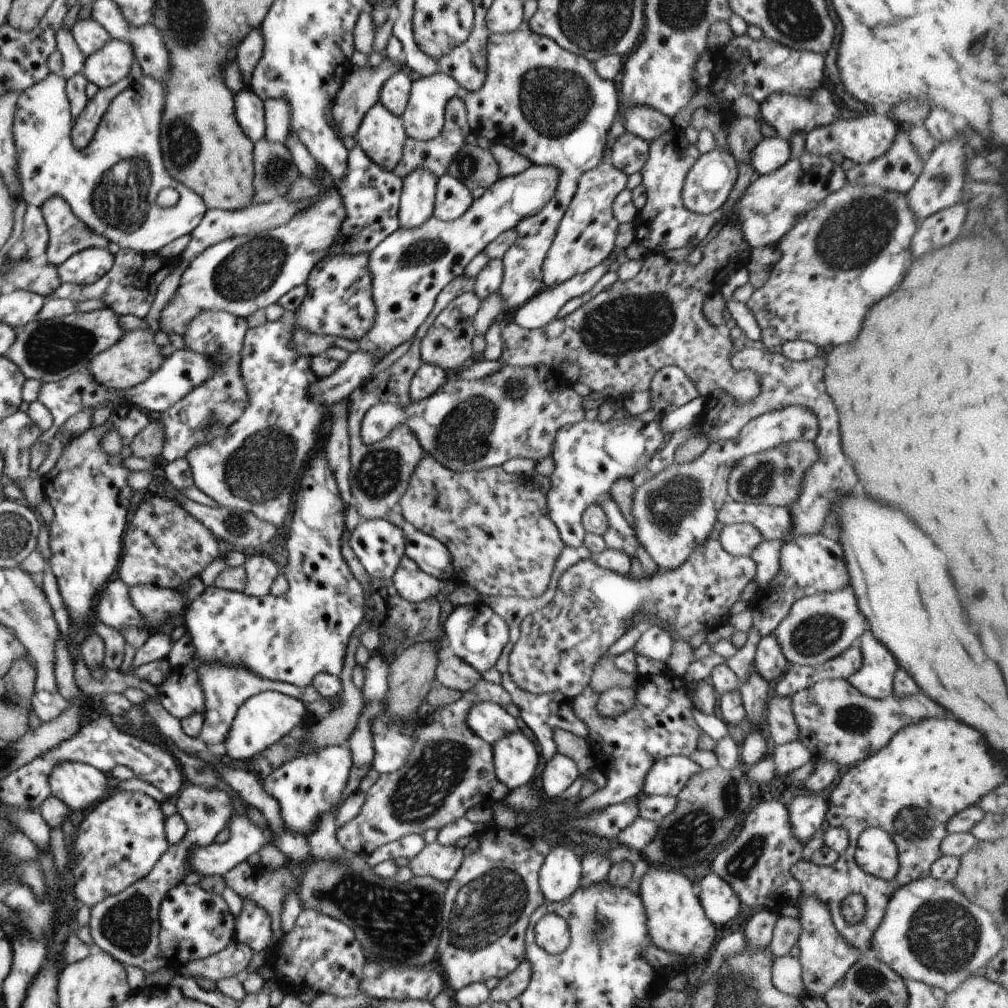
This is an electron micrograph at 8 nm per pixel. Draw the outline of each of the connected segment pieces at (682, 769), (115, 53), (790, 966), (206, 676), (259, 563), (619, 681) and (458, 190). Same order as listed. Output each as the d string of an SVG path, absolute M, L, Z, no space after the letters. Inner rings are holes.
M674 755L661 758L642 778L642 792L646 796L676 797L687 780L700 767L689 757Z
M110 39L101 50L85 57L82 74L98 90L107 88L126 77L131 60L129 44L119 39Z
M790 955L774 958L770 971L773 987L783 994L801 998L804 987L798 958Z
M201 664L197 668L197 682L199 686L203 688L203 694L205 694L205 712L203 715L203 724L201 724L201 730L199 730L198 738L205 740L207 746L215 744L223 744L225 736L229 736L229 728L231 728L231 722L237 714L237 708L244 704L245 700L248 700L251 696L257 695L265 691L273 691L281 694L285 694L291 698L300 700L301 691L298 687L291 684L285 684L283 682L271 682L271 680L263 680L253 676L253 672L245 672L241 666L229 666L229 664Z
M258 551L251 553L251 556L245 553L245 556L242 568L245 570L246 584L242 593L251 598L269 595L269 588L280 572L279 566L267 558L268 554L261 555Z
M605 652L594 665L587 687L601 694L607 688L614 686L617 688L628 688L637 684L638 675L636 671L634 674L621 672L615 668L613 660L604 657L604 654Z
M445 174L435 182L432 216L443 222L455 220L469 209L473 201L471 191Z

